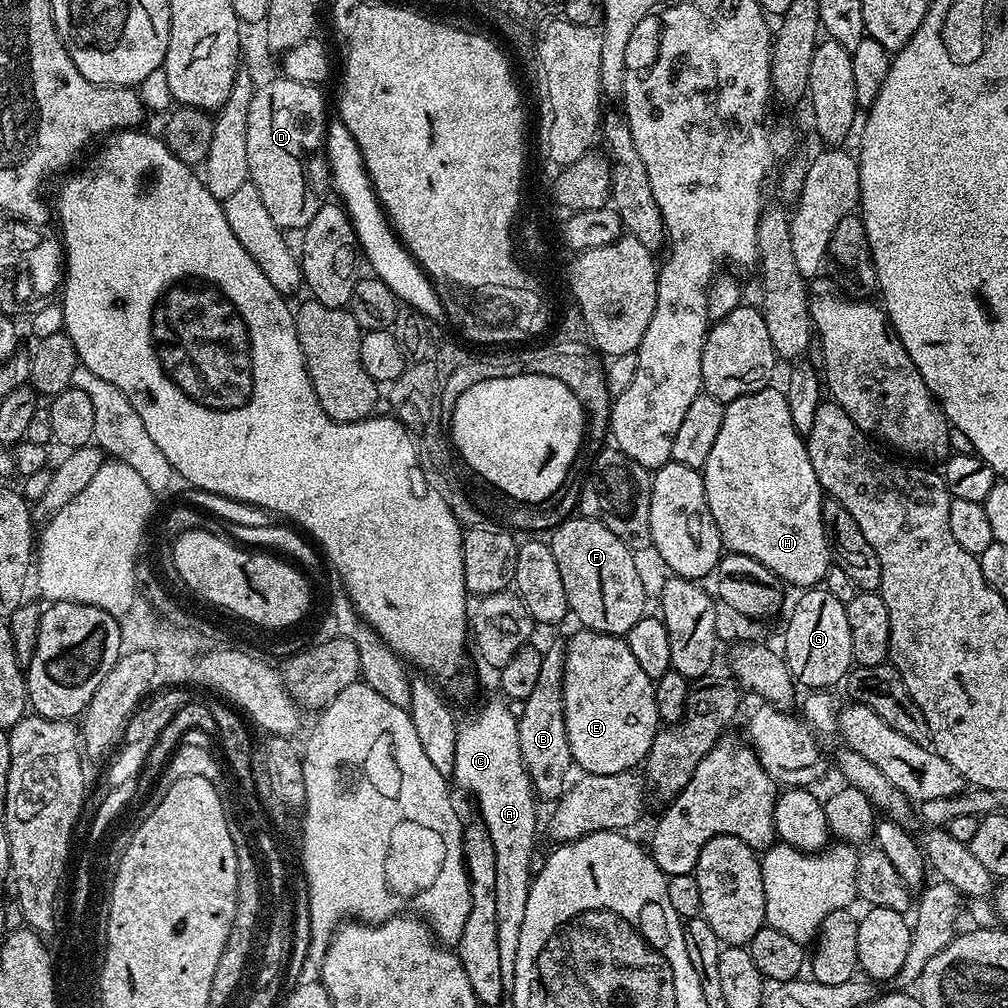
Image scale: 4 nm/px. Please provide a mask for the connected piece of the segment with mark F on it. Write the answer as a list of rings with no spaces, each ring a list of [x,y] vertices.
[[[573,514],[559,524],[557,528],[551,529],[550,543],[552,545],[552,553],[554,554],[554,562],[558,562],[558,571],[562,574],[562,587],[566,590],[566,602],[568,603],[568,611],[574,617],[581,629],[590,632],[601,632],[602,634],[610,634],[611,636],[618,636],[621,638],[627,637],[630,626],[634,626],[634,622],[638,622],[646,615],[646,608],[644,608],[644,580],[640,577],[640,568],[636,565],[633,549],[625,546],[622,538],[618,538],[618,534],[614,534],[610,530],[606,530],[606,526],[602,526],[602,522],[591,520],[579,514]]]

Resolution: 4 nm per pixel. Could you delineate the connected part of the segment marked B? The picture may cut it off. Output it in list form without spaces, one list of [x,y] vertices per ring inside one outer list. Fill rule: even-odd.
[[[560,641],[550,645],[542,654],[541,673],[533,693],[521,703],[517,715],[518,743],[520,754],[527,766],[528,774],[535,791],[541,799],[559,799],[568,784],[568,772],[573,762],[570,754],[569,739],[566,738],[564,708],[564,649]],[[568,776],[568,777],[567,777]]]

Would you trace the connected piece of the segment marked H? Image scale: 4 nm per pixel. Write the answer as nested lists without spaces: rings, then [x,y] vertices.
[[[769,386],[758,390],[754,394],[746,394],[742,398],[729,400],[724,404],[722,430],[718,430],[718,438],[714,442],[714,447],[710,449],[710,458],[706,458],[702,475],[704,477],[704,489],[706,490],[706,502],[710,506],[710,514],[720,531],[720,543],[728,552],[746,554],[746,558],[754,558],[758,562],[762,562],[762,566],[769,568],[785,585],[793,584],[796,590],[807,590],[823,581],[824,575],[826,575],[834,560],[828,543],[828,535],[824,532],[824,523],[822,522],[822,506],[826,496],[814,474],[814,466],[810,466],[810,454],[808,453],[805,437],[800,436],[798,430],[794,430],[794,422],[790,422],[788,397],[781,389],[779,392],[776,386]]]

